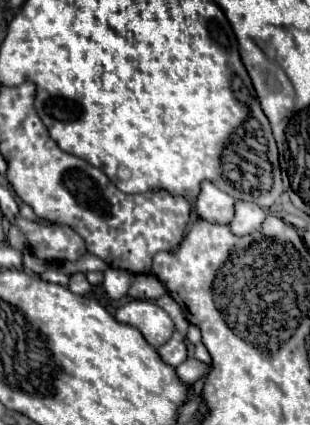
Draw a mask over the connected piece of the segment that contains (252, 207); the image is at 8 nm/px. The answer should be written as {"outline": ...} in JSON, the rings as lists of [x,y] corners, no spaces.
{"outline":[[[236,201],[236,215],[230,223],[230,231],[238,237],[256,233],[262,229],[262,223],[266,219],[266,211],[250,201]]]}

